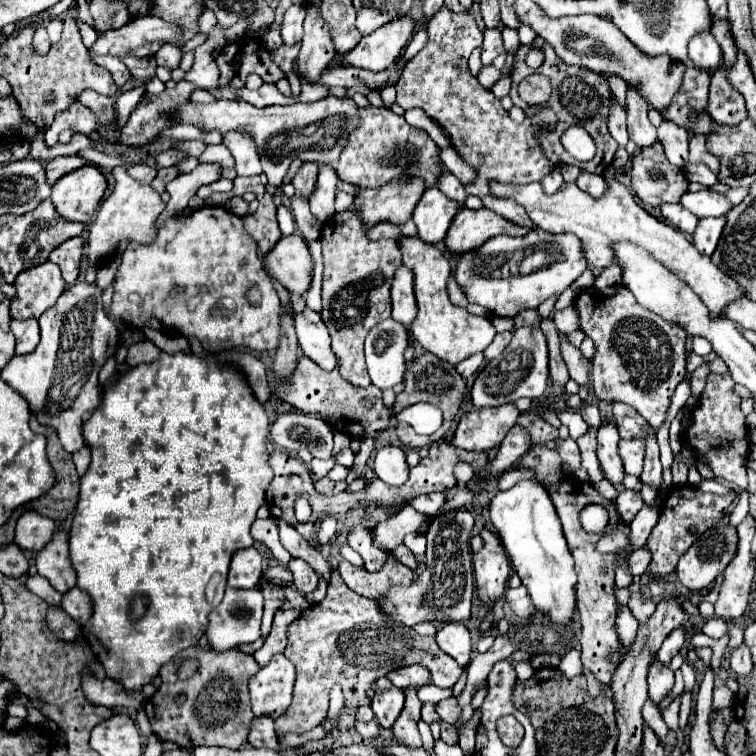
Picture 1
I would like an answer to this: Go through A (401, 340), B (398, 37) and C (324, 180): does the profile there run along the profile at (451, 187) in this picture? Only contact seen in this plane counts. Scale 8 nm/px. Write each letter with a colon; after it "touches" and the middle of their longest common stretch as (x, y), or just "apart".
A: apart
B: apart
C: apart

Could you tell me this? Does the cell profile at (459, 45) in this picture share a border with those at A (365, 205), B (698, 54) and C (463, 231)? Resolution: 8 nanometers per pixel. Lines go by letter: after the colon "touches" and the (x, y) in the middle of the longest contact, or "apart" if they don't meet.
A: apart
B: apart
C: touches (506, 217)

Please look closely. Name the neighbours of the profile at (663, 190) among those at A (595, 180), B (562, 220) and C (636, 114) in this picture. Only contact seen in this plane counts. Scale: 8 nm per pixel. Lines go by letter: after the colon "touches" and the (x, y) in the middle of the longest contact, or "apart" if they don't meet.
A: apart
B: touches (636, 197)
C: touches (648, 148)

